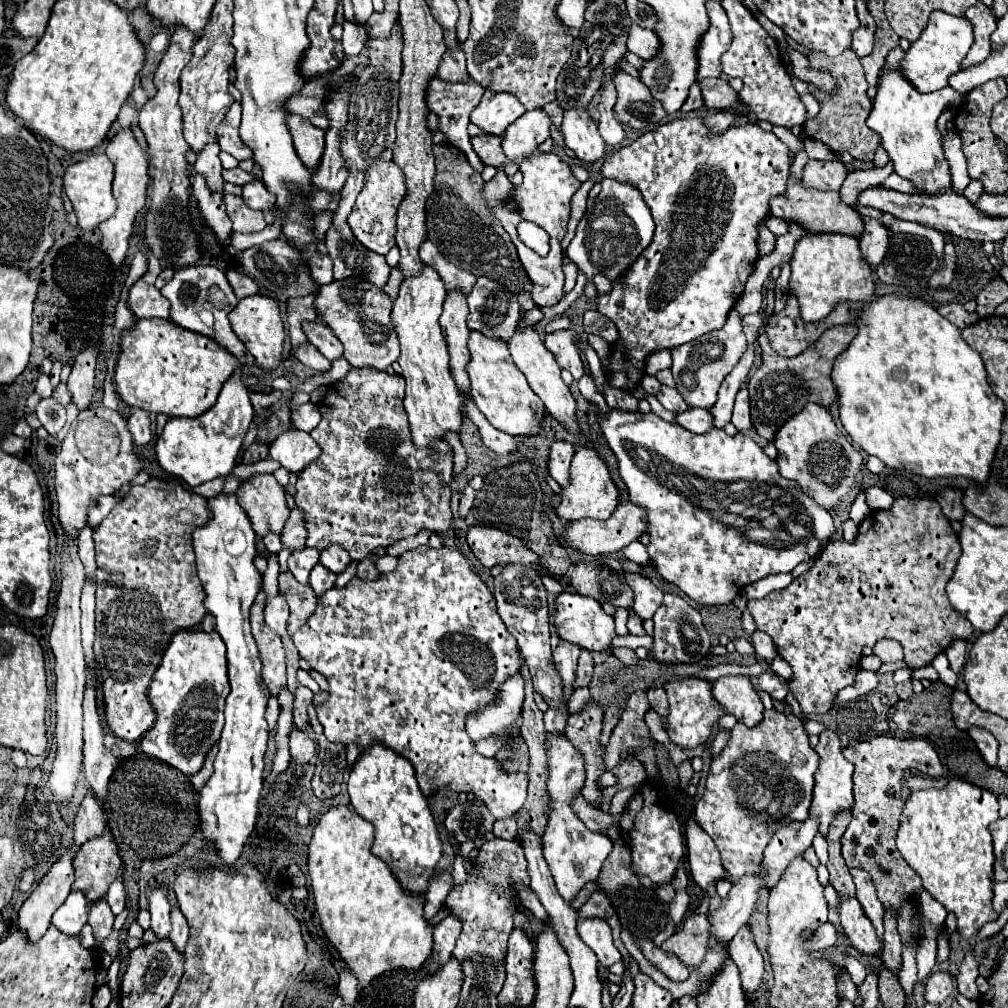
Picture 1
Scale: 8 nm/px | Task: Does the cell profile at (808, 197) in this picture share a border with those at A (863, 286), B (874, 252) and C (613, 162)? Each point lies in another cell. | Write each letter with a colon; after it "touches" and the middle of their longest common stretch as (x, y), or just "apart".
A: touches (833, 233)
B: touches (864, 228)
C: touches (781, 193)

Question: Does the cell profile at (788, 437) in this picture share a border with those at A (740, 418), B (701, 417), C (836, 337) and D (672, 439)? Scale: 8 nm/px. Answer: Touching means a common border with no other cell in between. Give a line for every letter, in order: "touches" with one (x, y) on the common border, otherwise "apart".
A: apart
B: apart
C: touches (798, 412)
D: touches (800, 487)

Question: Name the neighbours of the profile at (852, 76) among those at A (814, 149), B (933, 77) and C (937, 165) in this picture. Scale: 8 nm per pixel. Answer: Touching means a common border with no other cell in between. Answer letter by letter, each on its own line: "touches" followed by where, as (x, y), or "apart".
A: touches (823, 143)
B: apart
C: touches (870, 127)

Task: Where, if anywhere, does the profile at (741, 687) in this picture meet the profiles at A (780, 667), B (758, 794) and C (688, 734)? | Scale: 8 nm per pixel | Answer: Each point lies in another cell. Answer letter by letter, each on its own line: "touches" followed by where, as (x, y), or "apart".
A: apart
B: touches (753, 725)
C: touches (716, 700)

